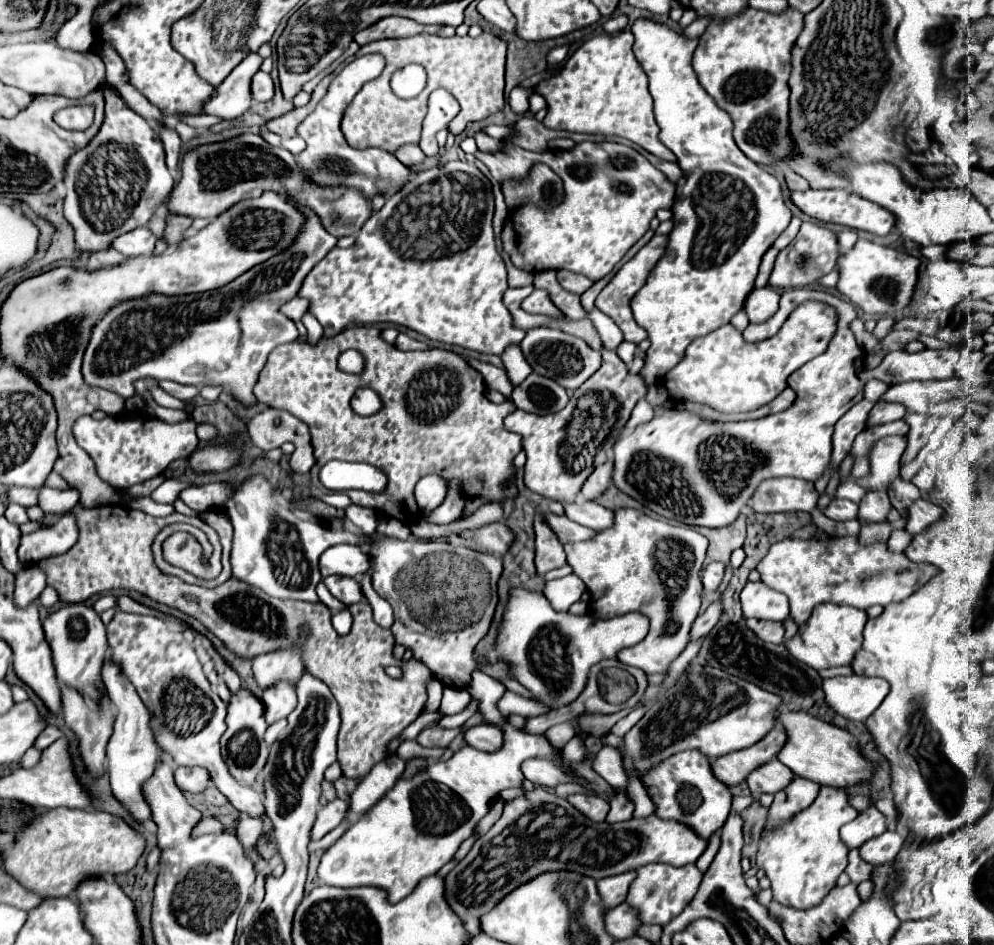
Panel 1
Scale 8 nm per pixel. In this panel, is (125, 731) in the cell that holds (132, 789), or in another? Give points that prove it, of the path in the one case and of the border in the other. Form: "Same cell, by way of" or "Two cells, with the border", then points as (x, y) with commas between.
Same cell, by way of (125, 760)

